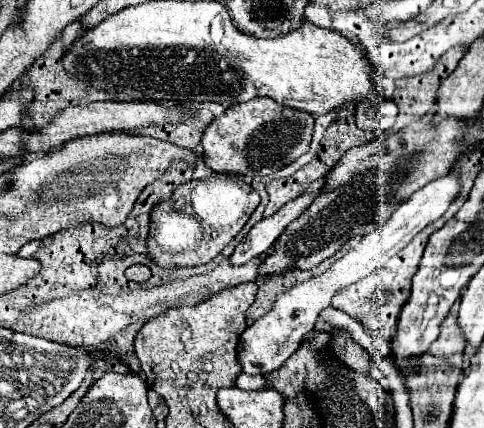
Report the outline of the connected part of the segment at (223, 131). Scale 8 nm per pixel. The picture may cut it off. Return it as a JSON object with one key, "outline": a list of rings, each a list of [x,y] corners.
{"outline":[[[251,99],[249,103],[233,105],[207,125],[201,137],[203,163],[215,173],[235,173],[249,177],[273,175],[309,151],[313,125],[313,115],[283,107],[273,99]]]}

